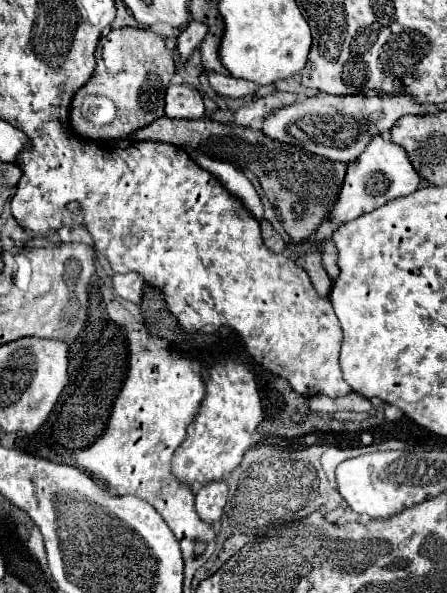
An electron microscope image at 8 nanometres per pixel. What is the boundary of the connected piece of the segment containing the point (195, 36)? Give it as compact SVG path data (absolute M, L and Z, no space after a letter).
M189 20L187 28L181 32L181 36L177 38L177 50L183 58L183 62L191 56L191 52L203 42L207 34L207 24L201 20Z

